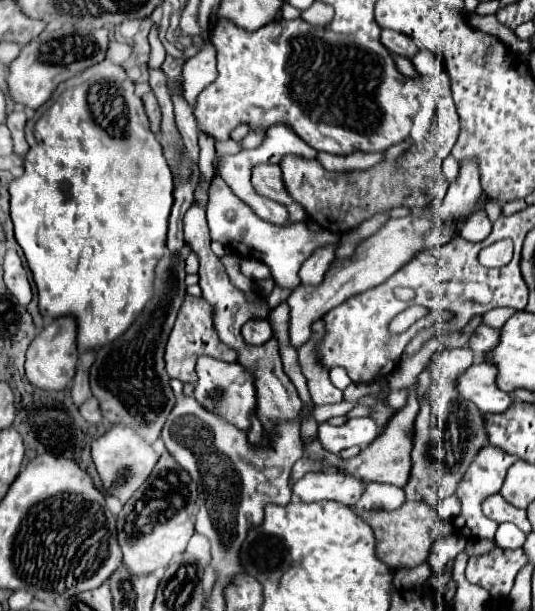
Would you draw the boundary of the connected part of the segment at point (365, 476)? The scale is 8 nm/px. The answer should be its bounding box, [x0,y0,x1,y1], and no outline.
[305,386,417,488]

